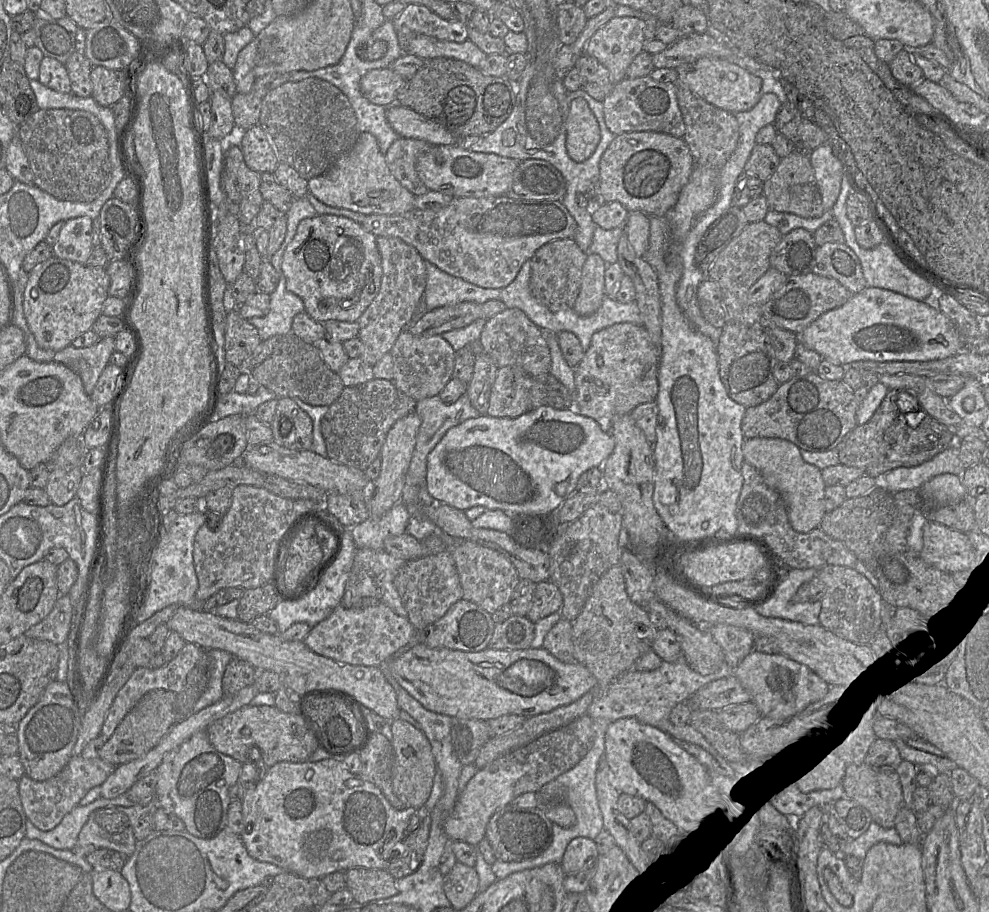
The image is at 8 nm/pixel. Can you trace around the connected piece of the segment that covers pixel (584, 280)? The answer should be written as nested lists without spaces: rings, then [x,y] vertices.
[[[586,252],[582,266],[580,288],[573,310],[581,316],[595,313],[607,296],[604,288],[604,273],[607,268],[604,260],[595,253]]]

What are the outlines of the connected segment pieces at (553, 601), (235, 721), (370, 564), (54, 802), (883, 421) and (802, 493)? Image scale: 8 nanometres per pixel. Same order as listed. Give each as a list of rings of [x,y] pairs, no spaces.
[[[549,579],[536,584],[531,607],[527,617],[534,623],[558,612],[563,604],[563,596],[559,588]]]
[[[247,705],[213,722],[205,730],[212,746],[222,754],[232,757],[241,764],[261,763],[265,767],[281,762],[305,762],[320,747],[315,732],[300,714],[284,713],[275,706]]]
[[[357,548],[340,604],[346,608],[365,608],[376,603],[384,603],[397,615],[408,618],[394,585],[398,570],[406,561],[408,560],[394,557],[383,549]]]
[[[72,755],[66,766],[48,780],[36,781],[24,775],[18,780],[18,789],[27,820],[42,831],[52,830],[67,813],[79,805],[89,790],[101,786],[116,766],[119,765],[112,765],[99,757],[85,759],[81,755]]]
[[[889,389],[871,419],[863,425],[856,426],[836,448],[840,464],[858,468],[865,476],[879,478],[897,468],[919,466],[957,443],[945,426],[926,412],[919,411],[920,422],[916,427],[910,428],[901,412],[901,399],[911,400],[911,410],[917,407],[911,395]]]
[[[758,438],[745,440],[743,444],[744,462],[753,466],[766,484],[783,498],[792,528],[799,533],[809,533],[819,528],[825,516],[825,488],[821,470],[805,462],[800,449],[781,439]]]

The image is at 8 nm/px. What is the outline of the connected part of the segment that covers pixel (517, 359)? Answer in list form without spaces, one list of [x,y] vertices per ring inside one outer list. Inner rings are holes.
[[[506,308],[486,320],[478,340],[482,352],[488,355],[498,368],[518,366],[530,376],[549,373],[551,356],[542,329],[537,327],[521,310]]]

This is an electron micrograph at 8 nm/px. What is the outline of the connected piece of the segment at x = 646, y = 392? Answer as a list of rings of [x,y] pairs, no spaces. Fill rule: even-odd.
[[[632,323],[614,324],[594,333],[580,363],[574,368],[575,413],[595,420],[604,432],[611,430],[616,416],[630,414],[640,404],[655,402],[658,394],[659,351],[643,325]]]

